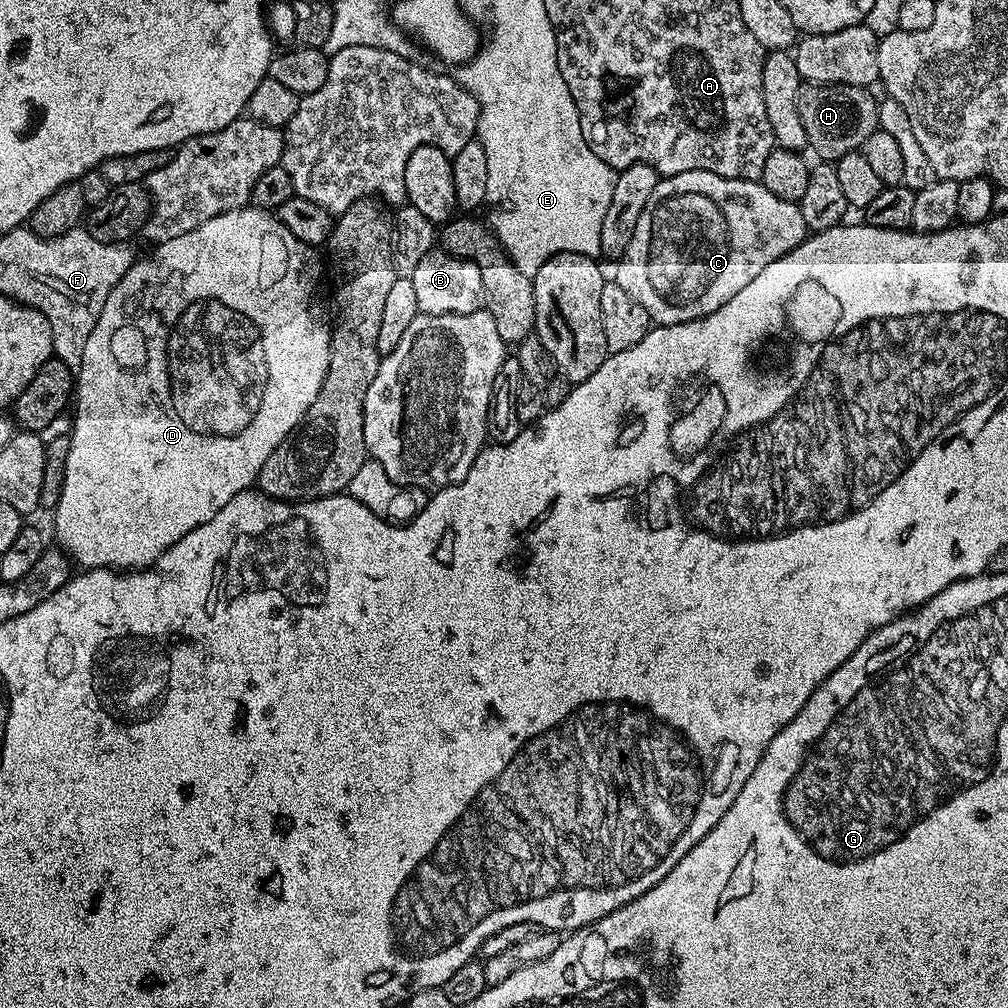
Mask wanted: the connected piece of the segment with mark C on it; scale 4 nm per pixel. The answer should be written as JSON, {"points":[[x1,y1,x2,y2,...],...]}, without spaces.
{"points":[[713,172,665,176,654,194,650,194,650,202,646,202,638,226,634,226,634,238,630,238,630,246,615,265,614,283,622,286,634,302,639,302,657,325,701,320,726,306,726,302,754,282,770,262,794,251,808,235,799,203,774,198,764,184,755,180,731,180]]}

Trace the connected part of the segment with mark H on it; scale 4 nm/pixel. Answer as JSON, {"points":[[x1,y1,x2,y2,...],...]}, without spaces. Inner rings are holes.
{"points":[[801,83,798,90,798,114,800,124,806,126,806,138,808,148,816,151,821,161,835,162,843,158,846,154,859,150,870,138,870,134,878,131,880,123,880,110,877,97,871,96,868,88,859,88,849,84,809,84]]}

